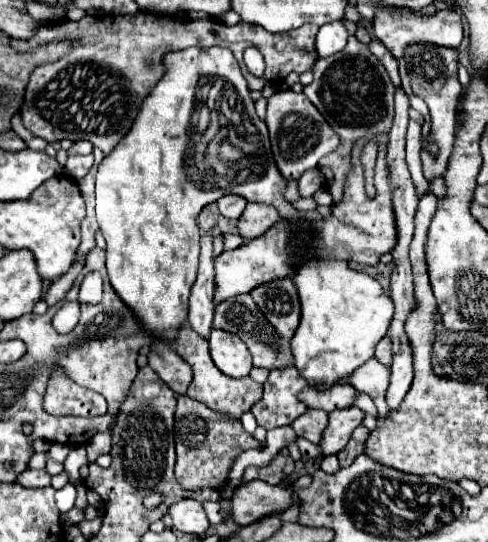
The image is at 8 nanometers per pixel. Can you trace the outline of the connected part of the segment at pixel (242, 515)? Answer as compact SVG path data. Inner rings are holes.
M250 482L242 484L234 490L230 516L240 526L254 524L266 516L288 510L294 504L294 496L290 488L270 486L266 482Z

